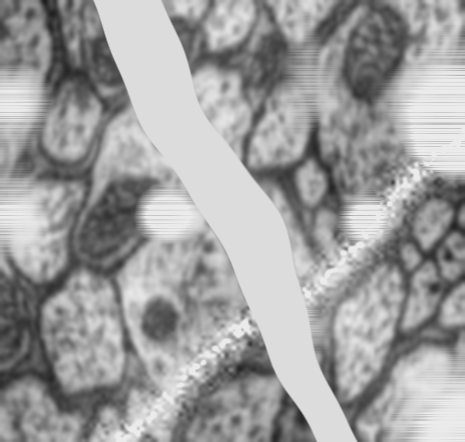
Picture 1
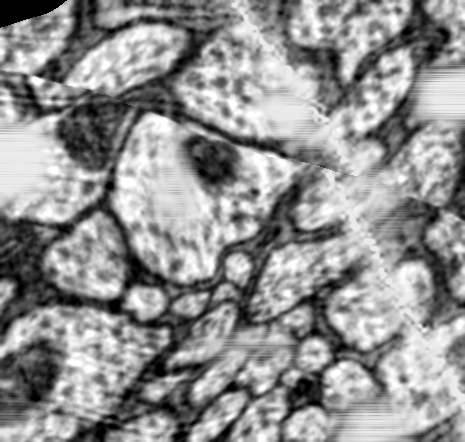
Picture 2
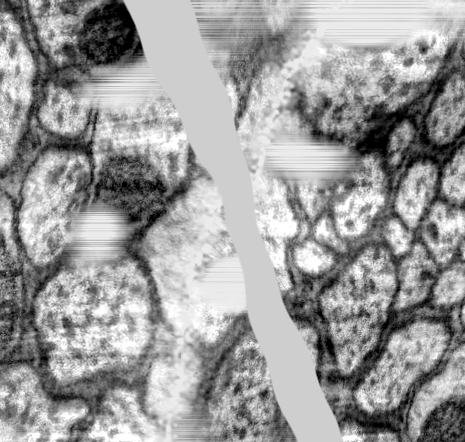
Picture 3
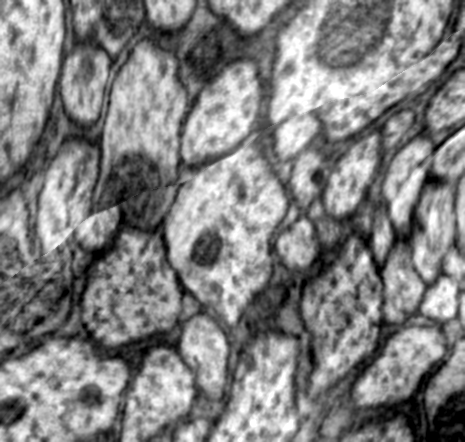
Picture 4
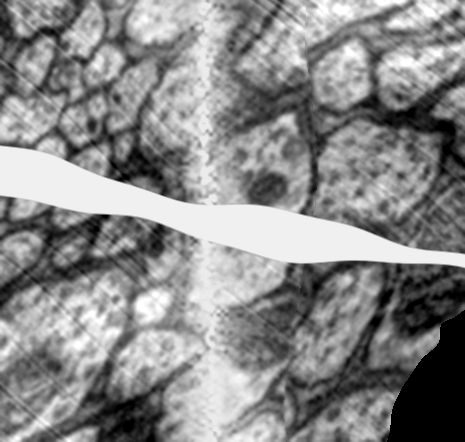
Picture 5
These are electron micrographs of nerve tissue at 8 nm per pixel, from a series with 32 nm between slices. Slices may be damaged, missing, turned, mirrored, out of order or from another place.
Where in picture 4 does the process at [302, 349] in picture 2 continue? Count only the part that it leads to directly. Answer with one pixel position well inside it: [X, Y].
[440, 306]

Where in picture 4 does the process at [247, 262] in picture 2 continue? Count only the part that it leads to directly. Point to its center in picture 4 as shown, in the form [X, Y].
[298, 247]

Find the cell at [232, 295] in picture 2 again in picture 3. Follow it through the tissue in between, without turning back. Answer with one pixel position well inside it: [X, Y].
[324, 233]

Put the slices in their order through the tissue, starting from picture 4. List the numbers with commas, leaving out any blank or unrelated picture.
4, 5, 1, 3, 2

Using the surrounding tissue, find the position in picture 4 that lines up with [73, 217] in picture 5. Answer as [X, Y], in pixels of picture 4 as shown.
[410, 153]

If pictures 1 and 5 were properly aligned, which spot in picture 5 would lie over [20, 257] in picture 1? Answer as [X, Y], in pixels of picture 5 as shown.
[371, 302]

